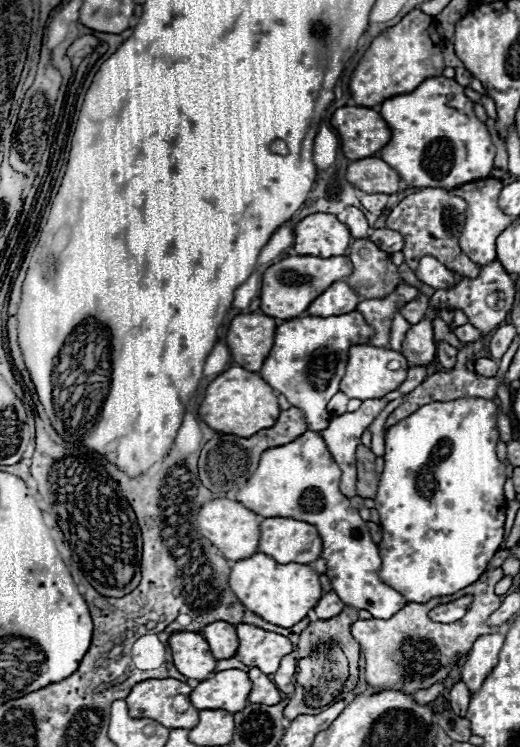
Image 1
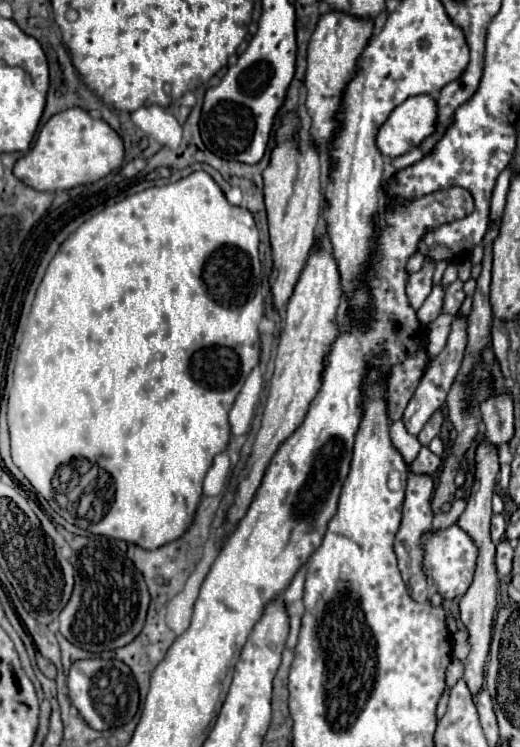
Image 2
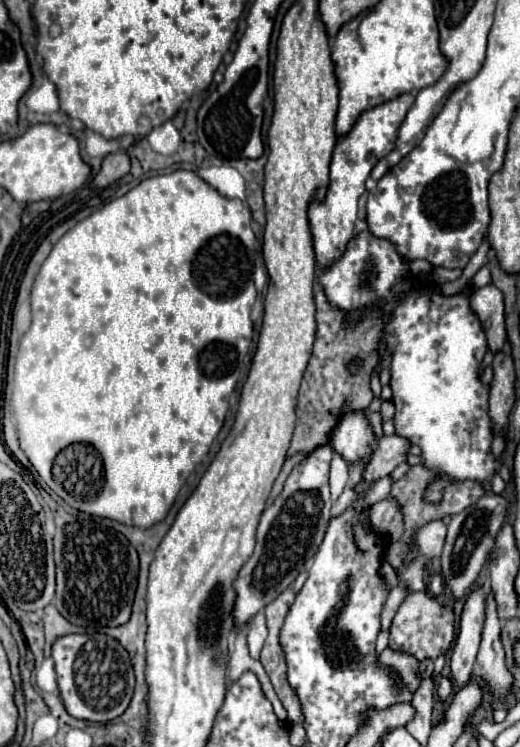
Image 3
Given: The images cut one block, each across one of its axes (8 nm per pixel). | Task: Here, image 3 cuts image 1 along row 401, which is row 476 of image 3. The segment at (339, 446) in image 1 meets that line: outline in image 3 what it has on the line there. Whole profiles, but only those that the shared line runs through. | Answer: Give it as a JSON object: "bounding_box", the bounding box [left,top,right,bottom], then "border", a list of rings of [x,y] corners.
{"bounding_box":[364,434,410,480],"border":[[[390,434],[390,436],[378,438],[378,446],[364,472],[364,478],[378,480],[378,478],[390,474],[398,464],[402,464],[408,458],[408,450],[410,450],[410,440],[400,434]]]}

